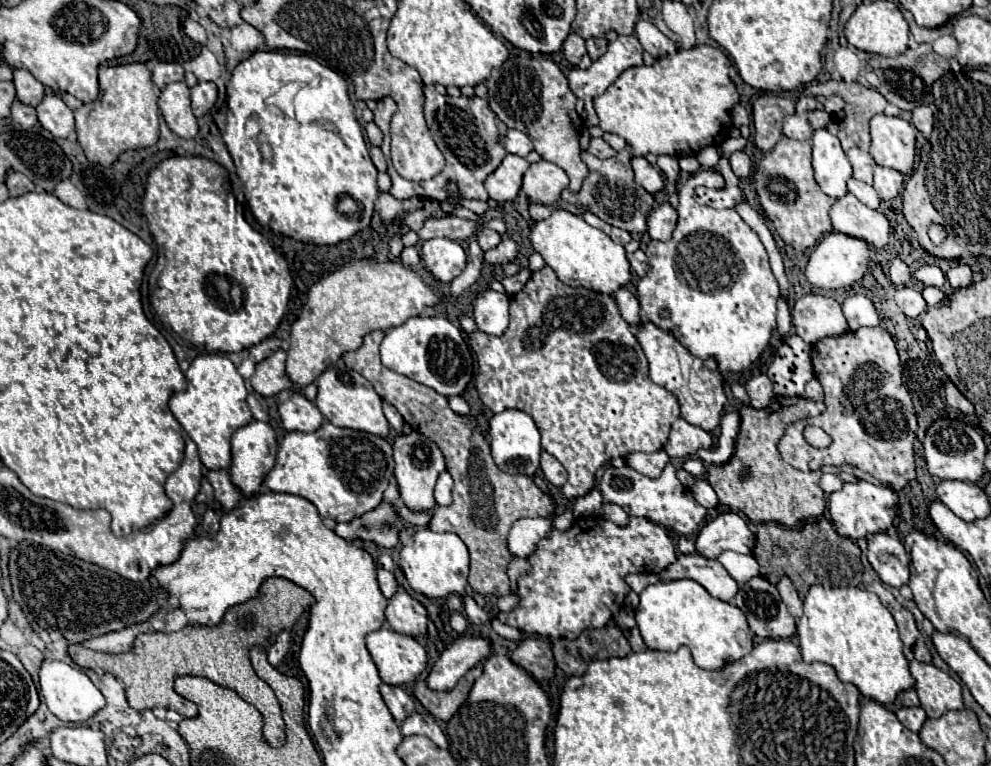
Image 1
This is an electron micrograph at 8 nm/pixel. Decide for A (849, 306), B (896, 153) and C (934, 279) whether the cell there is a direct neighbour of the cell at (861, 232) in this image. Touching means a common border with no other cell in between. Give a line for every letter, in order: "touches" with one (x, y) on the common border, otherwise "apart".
A: apart
B: apart
C: apart

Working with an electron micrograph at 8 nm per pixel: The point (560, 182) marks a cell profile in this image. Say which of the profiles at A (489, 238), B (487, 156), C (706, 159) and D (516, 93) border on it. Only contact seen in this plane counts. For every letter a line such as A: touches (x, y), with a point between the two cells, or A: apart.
A: apart
B: apart
C: apart
D: touches (560, 167)

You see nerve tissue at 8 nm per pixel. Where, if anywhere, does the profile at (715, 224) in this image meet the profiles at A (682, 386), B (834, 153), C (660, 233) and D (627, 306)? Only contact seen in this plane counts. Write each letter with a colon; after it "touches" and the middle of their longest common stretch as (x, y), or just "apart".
A: touches (685, 345)
B: apart
C: touches (673, 229)
D: touches (639, 306)

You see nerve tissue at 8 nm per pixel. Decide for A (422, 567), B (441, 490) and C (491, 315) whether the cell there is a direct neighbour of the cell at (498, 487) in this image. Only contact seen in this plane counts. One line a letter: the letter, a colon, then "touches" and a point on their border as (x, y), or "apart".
A: touches (463, 542)
B: touches (451, 489)
C: apart

